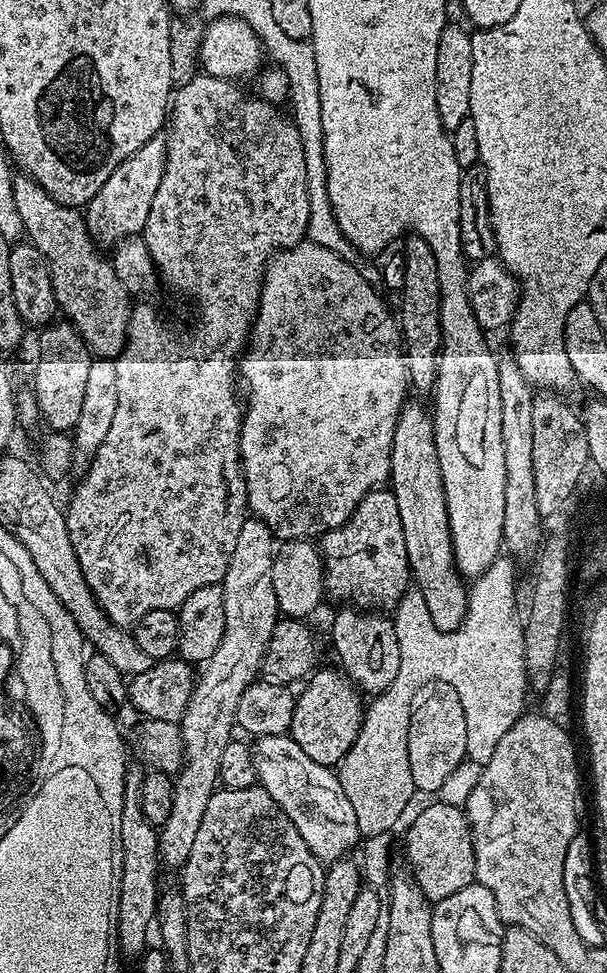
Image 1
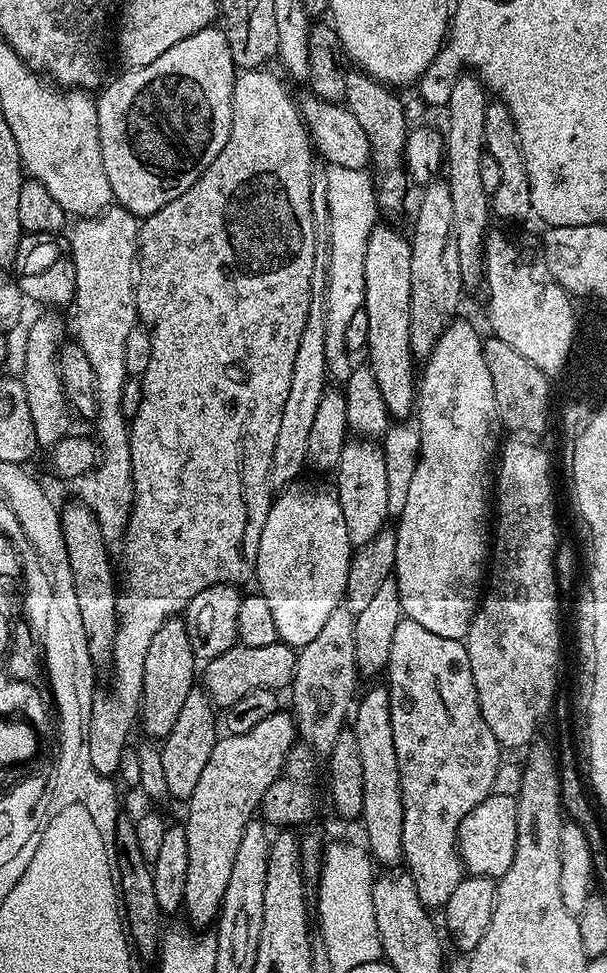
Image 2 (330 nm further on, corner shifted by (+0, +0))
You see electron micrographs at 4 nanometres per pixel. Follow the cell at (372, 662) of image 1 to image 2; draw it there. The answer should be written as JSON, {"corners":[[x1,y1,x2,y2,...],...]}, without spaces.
{"corners":[[372,438,349,439,336,464,334,475,342,518,346,518,346,534,350,534,353,549,361,548,366,542,370,542,370,538,374,538,374,534,381,532,390,520,383,447]]}

